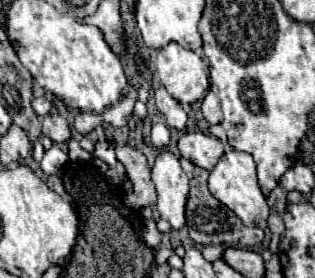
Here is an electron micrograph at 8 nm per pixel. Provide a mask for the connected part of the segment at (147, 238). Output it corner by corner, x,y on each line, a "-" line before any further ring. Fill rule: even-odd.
150,223
150,225
142,231
142,237
144,237
144,243
146,243
148,247
152,247
152,249
156,249
156,247
160,245
160,239
162,239
162,235
160,235
160,231
156,229
154,223

